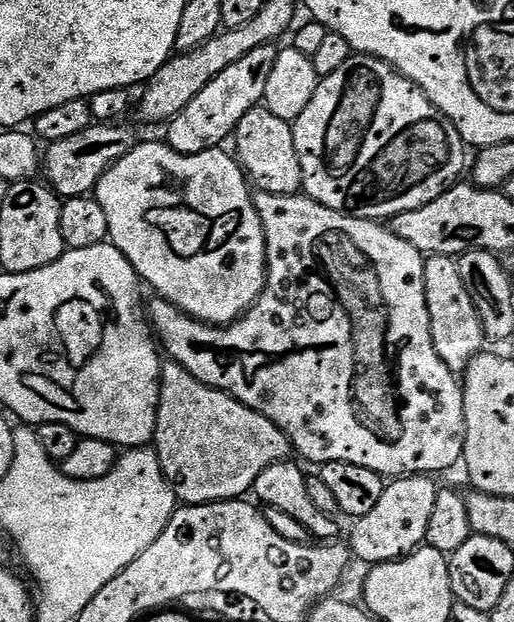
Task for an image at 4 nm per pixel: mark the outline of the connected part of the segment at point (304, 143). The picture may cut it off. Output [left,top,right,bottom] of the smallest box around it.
[292,53,468,220]

